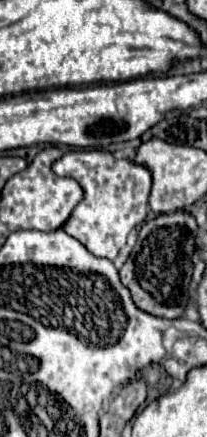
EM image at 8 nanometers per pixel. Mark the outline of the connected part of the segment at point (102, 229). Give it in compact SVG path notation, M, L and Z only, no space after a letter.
M67 151L55 161L53 171L61 177L75 177L83 189L81 203L73 209L63 231L81 241L93 255L115 259L117 251L125 245L125 239L133 227L145 221L149 211L151 173L145 165L131 159L115 159L109 151Z

